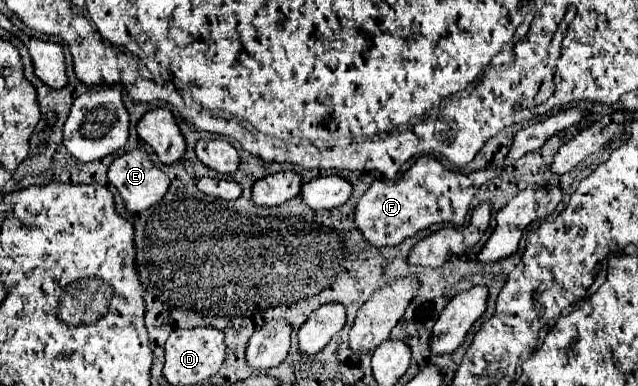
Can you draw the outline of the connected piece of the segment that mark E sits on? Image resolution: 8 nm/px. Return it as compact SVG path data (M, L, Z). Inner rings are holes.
M135 148L113 160L109 182L123 196L127 210L137 214L157 204L167 192L171 180L151 162L145 150Z

